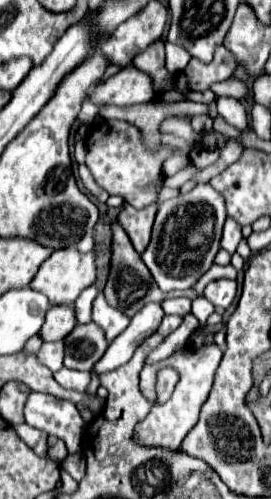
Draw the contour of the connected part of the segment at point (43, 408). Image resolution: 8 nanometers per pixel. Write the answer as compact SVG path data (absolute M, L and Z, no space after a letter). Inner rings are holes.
M30 393L24 405L24 419L28 425L62 439L70 453L80 451L82 429L86 423L74 403L46 393Z

